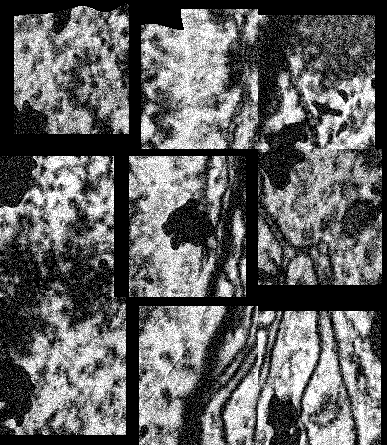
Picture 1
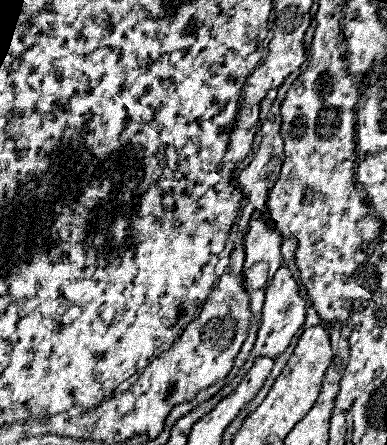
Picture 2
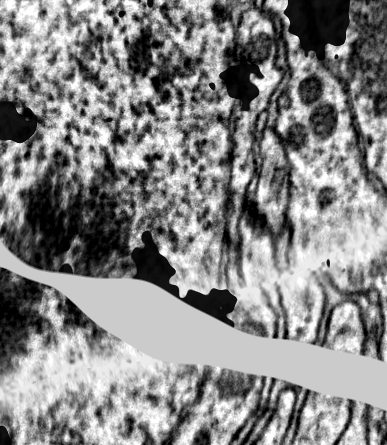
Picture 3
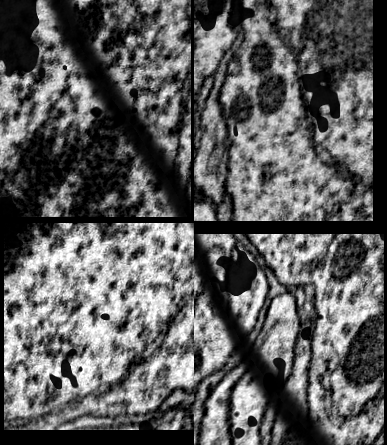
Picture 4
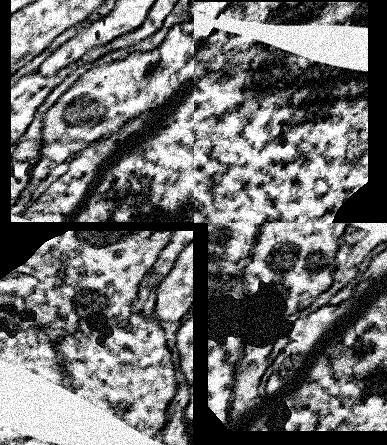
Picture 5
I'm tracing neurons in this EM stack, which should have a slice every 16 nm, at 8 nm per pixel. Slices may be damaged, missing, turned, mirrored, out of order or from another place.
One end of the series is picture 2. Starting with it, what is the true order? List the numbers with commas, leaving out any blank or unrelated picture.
2, 5, 4, 3, 1

